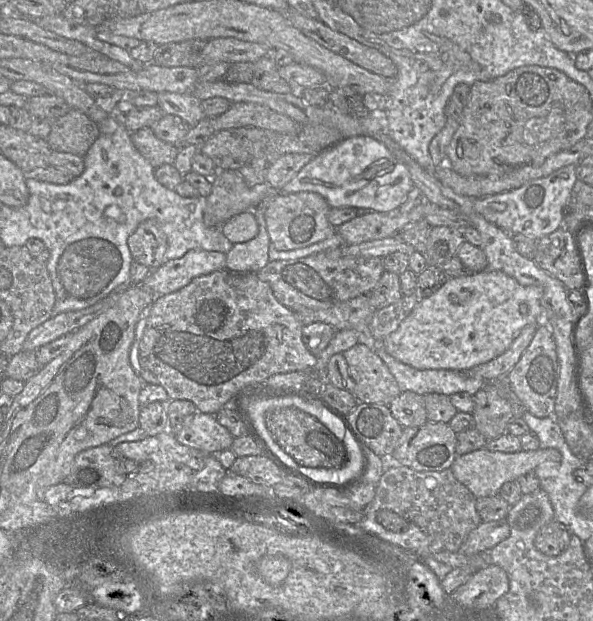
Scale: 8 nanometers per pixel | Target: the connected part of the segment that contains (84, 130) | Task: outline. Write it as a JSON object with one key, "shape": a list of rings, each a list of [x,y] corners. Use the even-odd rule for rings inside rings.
{"shape":[[[69,109],[52,122],[46,140],[53,151],[83,157],[99,135],[100,130],[95,122],[79,110]]]}

